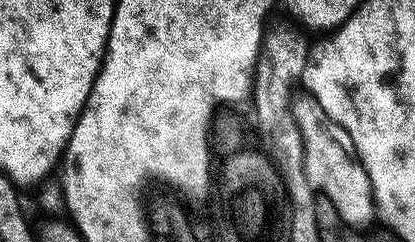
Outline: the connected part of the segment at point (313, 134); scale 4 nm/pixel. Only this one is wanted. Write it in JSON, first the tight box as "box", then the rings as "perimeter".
{"box":[291,94,374,226],"perimeter":[[[310,94],[304,96],[291,101],[291,115],[300,131],[306,178],[319,195],[326,197],[336,207],[344,223],[364,226],[374,216],[372,184],[368,181],[366,170],[360,165],[354,142],[341,124],[328,117],[315,98]]]}

